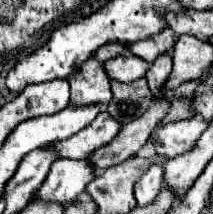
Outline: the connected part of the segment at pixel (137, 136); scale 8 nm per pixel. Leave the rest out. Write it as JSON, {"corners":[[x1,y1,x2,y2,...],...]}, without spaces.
{"corners":[[167,98,165,100,153,100,149,106,149,112,145,112,137,120,131,120,129,124,125,124,121,128,121,132,109,144,95,150,89,156,89,160,97,168,109,168,109,166,125,162,127,158,131,158,131,154,135,154,149,140,149,136,153,134,153,130,165,118,167,112,169,112,169,100]]}

